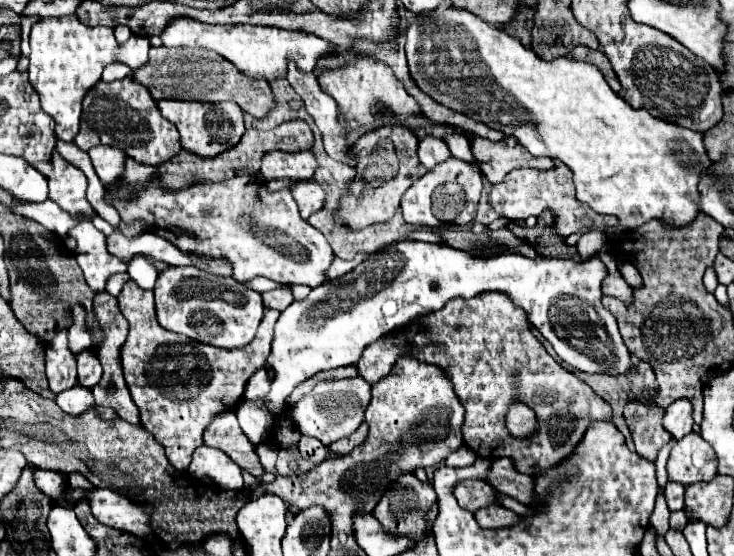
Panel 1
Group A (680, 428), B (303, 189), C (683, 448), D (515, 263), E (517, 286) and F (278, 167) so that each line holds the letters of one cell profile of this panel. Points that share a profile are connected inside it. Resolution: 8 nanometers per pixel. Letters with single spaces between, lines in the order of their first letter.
A
B
C
D E
F

